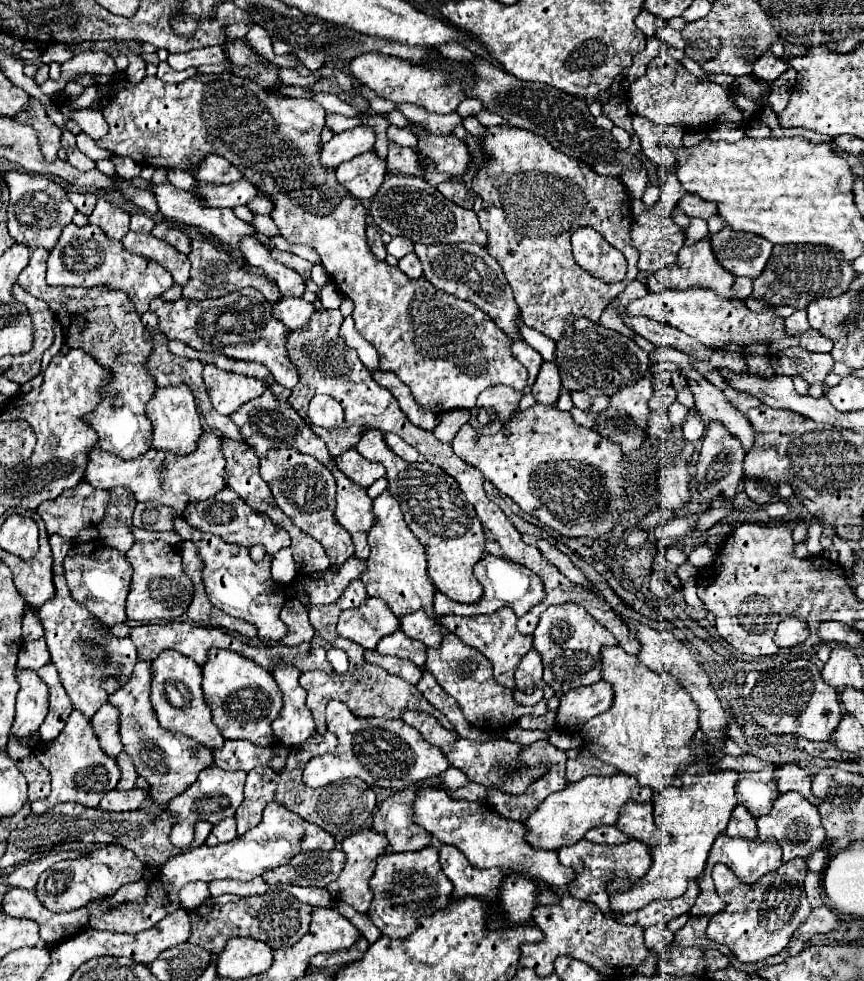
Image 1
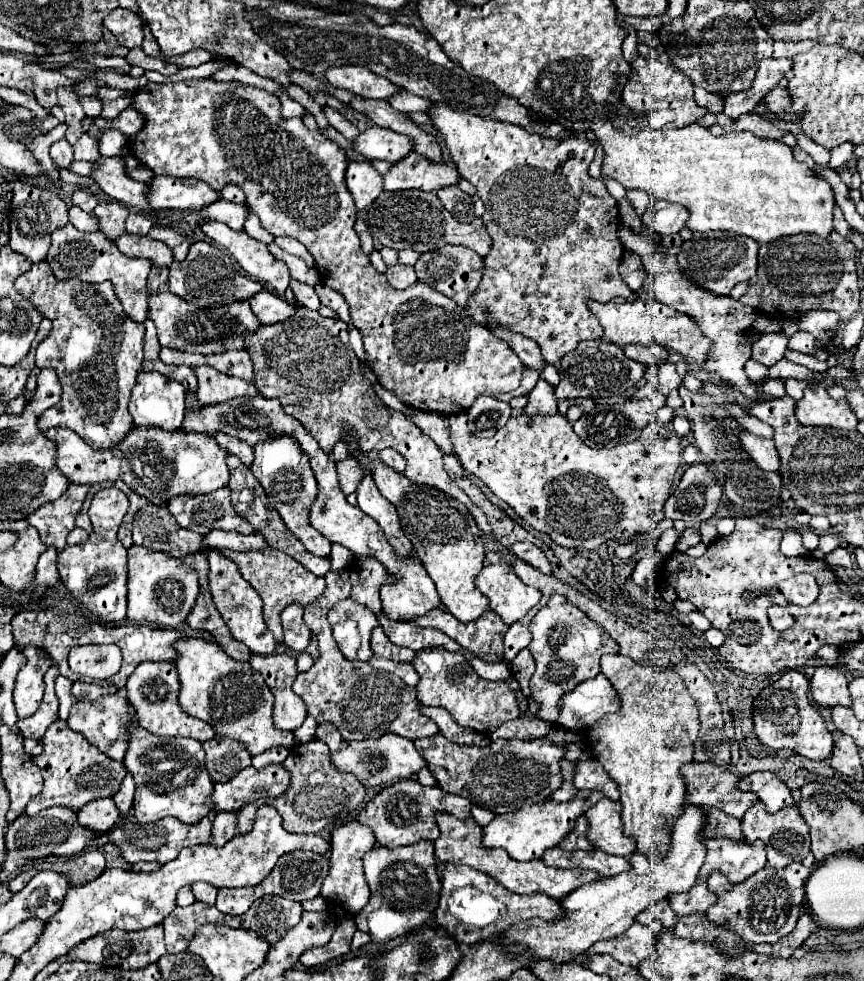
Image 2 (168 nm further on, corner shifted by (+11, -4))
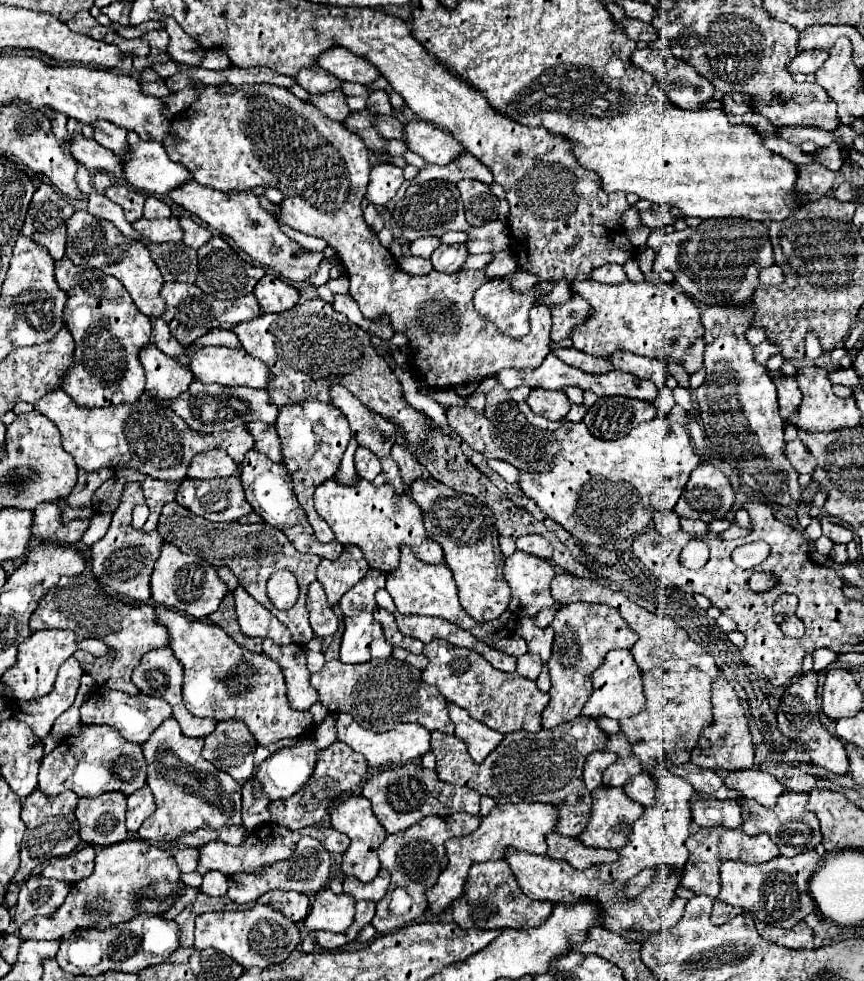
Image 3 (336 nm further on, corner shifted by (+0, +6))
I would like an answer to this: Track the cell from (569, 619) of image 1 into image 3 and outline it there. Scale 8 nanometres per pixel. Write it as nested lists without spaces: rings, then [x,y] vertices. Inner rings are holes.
[[[571,603],[557,611],[551,627],[555,629],[553,655],[549,659],[549,673],[553,687],[549,691],[551,701],[543,711],[545,729],[553,729],[561,723],[575,719],[593,693],[591,673],[603,663],[605,655],[611,649],[631,649],[637,641],[637,633],[627,625],[627,621],[619,615],[619,611],[607,605]]]

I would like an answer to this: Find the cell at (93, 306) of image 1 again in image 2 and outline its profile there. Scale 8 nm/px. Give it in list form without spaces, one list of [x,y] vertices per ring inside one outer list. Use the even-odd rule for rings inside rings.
[[[46,261],[32,263],[32,267],[14,281],[16,291],[30,301],[40,313],[52,321],[50,335],[36,347],[36,365],[56,367],[62,383],[62,401],[48,409],[40,421],[40,429],[68,427],[76,431],[90,447],[98,451],[114,449],[130,431],[132,417],[128,413],[130,391],[136,385],[136,377],[142,369],[142,347],[144,347],[144,323],[132,321],[124,311],[114,293],[110,281],[104,283],[84,283],[84,281],[56,281]]]

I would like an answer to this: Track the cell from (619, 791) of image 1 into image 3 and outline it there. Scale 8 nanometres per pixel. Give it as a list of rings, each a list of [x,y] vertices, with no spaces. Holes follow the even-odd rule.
[[[509,803],[509,805],[495,805],[487,817],[483,817],[481,827],[465,837],[449,839],[445,843],[447,847],[447,867],[441,871],[437,885],[425,891],[429,911],[433,915],[445,913],[445,909],[455,901],[461,899],[469,867],[473,863],[483,863],[489,859],[505,859],[507,849],[519,849],[535,855],[545,855],[545,835],[555,831],[555,807],[545,803]]]

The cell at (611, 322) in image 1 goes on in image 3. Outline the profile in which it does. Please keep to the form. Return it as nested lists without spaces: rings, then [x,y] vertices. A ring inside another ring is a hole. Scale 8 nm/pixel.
[[[667,361],[667,365],[669,365],[669,373],[677,379],[677,383],[679,383],[681,387],[690,388],[689,373],[687,373],[681,365],[677,365],[675,361]]]

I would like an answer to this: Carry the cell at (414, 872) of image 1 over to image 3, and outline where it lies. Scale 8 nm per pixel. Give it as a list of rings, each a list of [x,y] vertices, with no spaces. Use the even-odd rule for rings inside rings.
[[[453,813],[449,817],[439,817],[439,815],[427,815],[423,817],[417,825],[395,833],[387,835],[387,839],[379,847],[379,861],[381,865],[391,871],[391,893],[387,893],[381,901],[377,901],[377,913],[371,925],[379,933],[395,931],[407,925],[409,921],[421,917],[427,909],[427,899],[425,891],[437,883],[437,877],[441,869],[447,863],[445,855],[445,841],[453,837],[461,837],[467,833],[473,833],[481,823],[479,815],[469,815],[469,813]]]

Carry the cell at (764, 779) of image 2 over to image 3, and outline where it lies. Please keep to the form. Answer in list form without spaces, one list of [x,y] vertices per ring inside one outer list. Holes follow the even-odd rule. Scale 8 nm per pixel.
[[[733,771],[725,777],[725,787],[739,791],[741,799],[753,799],[763,807],[773,807],[785,787],[767,771]]]

